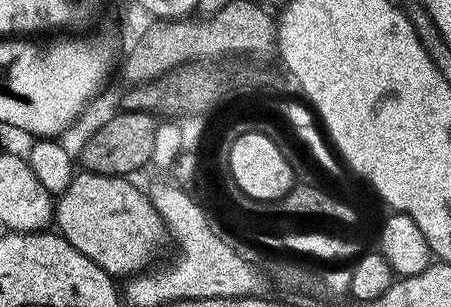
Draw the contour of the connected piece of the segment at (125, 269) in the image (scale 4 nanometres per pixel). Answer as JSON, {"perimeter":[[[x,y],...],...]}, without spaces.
{"perimeter":[[[80,171],[55,202],[54,225],[60,236],[82,251],[86,259],[98,263],[98,267],[102,267],[102,271],[109,273],[113,279],[127,279],[147,270],[153,264],[152,256],[159,251],[160,244],[166,241],[164,221],[154,207],[151,196],[130,182],[127,176]]]}

